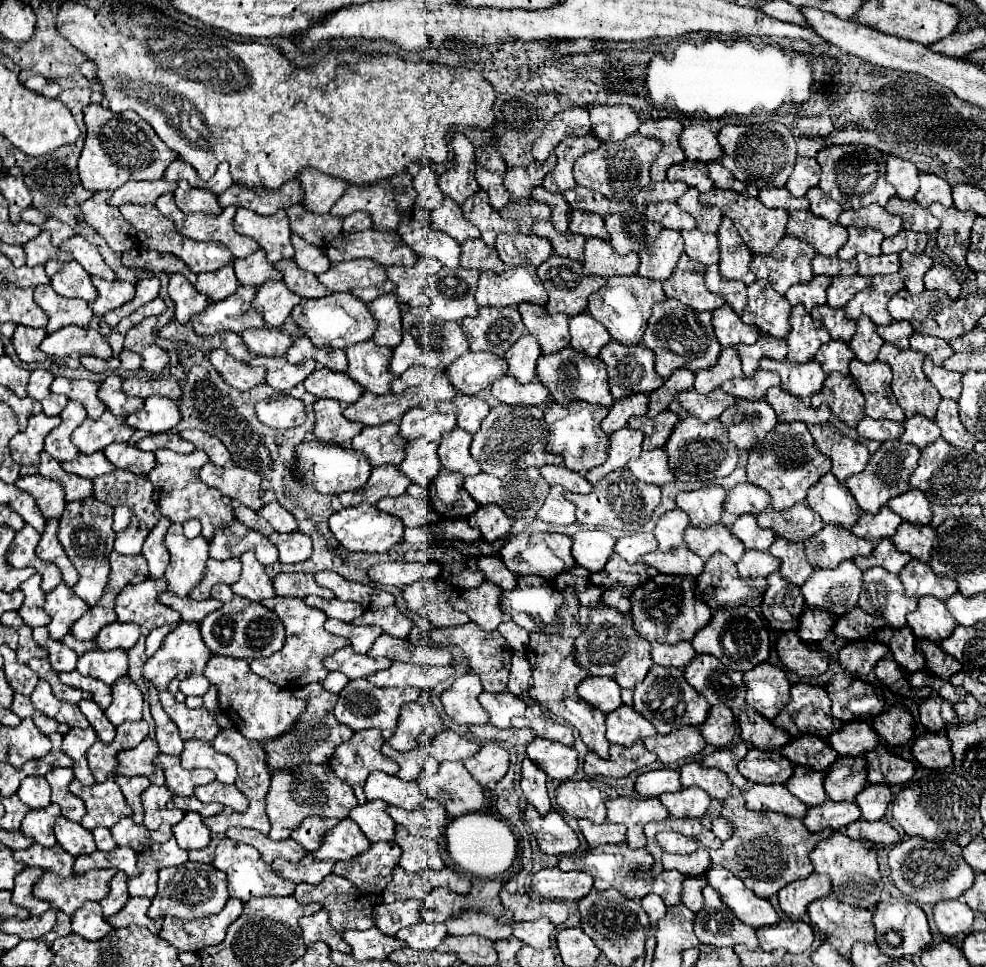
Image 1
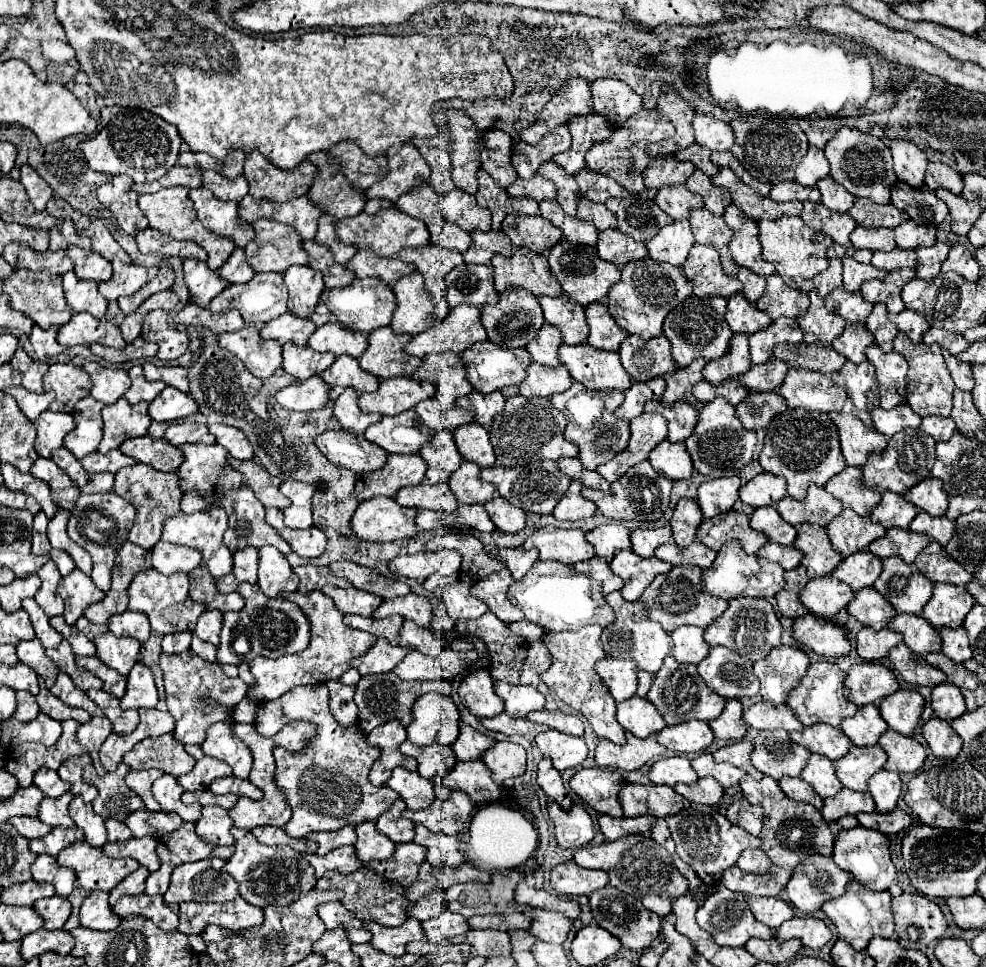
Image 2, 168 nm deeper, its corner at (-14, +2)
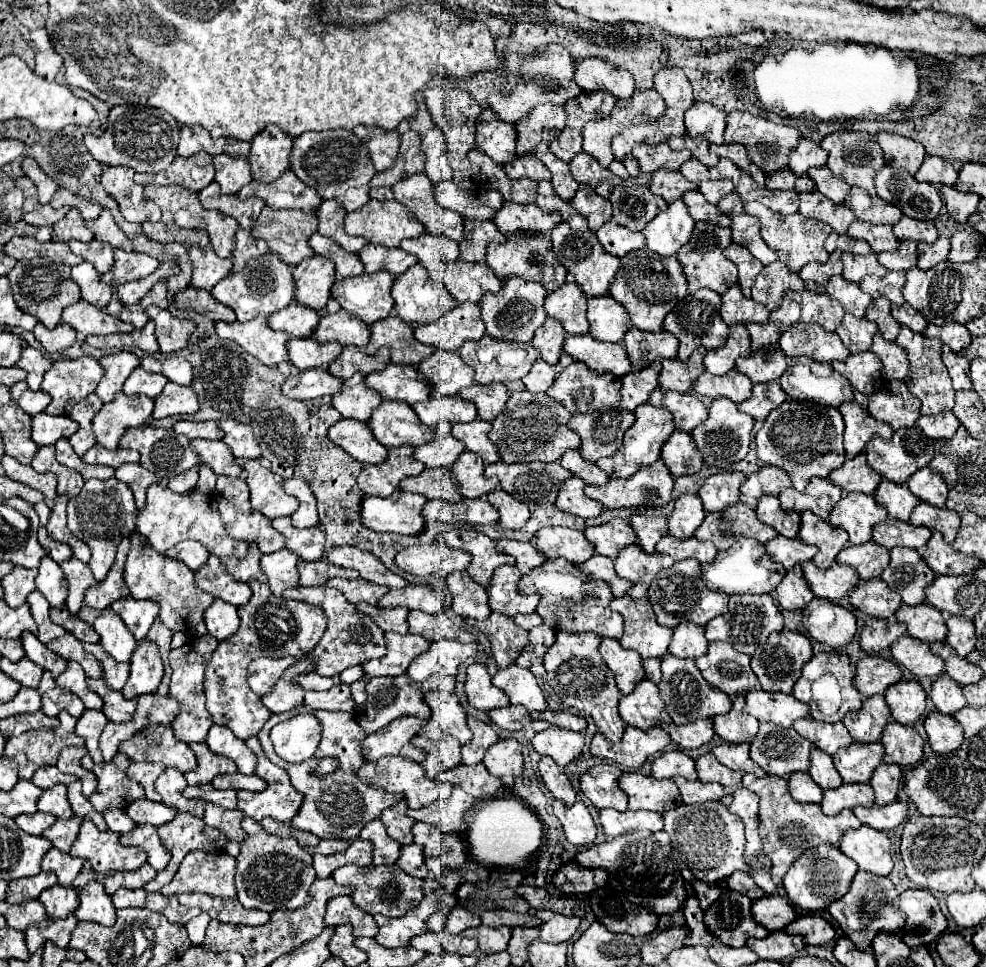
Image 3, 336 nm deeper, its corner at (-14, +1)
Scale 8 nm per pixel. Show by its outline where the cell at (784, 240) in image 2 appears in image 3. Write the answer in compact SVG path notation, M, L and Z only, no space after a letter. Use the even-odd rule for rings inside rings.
M747 202L745 210L749 214L759 216L761 220L761 236L767 242L767 246L771 246L781 260L785 260L791 270L799 272L807 262L827 262L829 252L823 248L827 236L833 232L833 228L825 222L819 220L811 220L811 218L803 218L801 214L791 214L791 216L779 216L777 212L769 210L767 206L759 204L759 202Z

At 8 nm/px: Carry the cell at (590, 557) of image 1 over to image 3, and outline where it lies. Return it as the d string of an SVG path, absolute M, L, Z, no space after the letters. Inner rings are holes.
M613 518L605 524L599 526L589 526L585 528L585 536L595 544L597 554L617 558L617 554L637 542L637 534L629 520L623 518Z

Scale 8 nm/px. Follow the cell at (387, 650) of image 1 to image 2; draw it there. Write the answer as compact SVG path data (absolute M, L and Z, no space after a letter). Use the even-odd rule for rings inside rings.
M405 621L401 631L399 631L399 645L401 647L411 647L413 641L421 639L421 629L413 621Z

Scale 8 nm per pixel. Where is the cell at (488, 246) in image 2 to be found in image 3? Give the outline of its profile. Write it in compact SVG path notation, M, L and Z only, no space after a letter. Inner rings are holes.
M465 220L463 240L459 242L461 258L467 262L483 262L489 242L505 242L493 220Z

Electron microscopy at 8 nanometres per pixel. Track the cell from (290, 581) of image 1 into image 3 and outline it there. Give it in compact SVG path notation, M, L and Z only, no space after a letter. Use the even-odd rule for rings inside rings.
M325 558L317 560L317 562L299 560L297 570L299 570L301 586L319 586L319 584L325 584L329 578L335 578L335 576L339 576L339 578L357 578L359 576L357 570L339 568L331 562L327 562Z

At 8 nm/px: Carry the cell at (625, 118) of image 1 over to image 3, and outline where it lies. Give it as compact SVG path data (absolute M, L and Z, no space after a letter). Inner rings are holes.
M585 58L577 62L575 82L583 90L611 90L617 98L629 98L635 90L633 76L607 60L603 62L603 58Z

